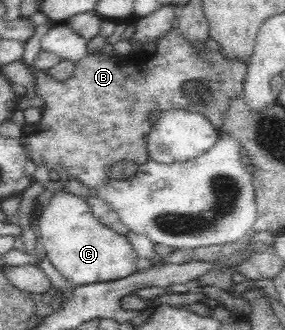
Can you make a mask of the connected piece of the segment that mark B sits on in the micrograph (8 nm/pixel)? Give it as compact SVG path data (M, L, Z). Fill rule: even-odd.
M171 29L165 32L157 41L156 53L151 59L139 61L135 66L129 66L127 60L115 55L107 55L102 51L87 53L79 63L75 64L74 75L65 82L57 82L49 78L46 70L36 69L35 65L27 65L37 81L37 95L44 101L42 118L38 123L25 123L21 127L18 138L25 151L25 157L33 160L35 166L43 162L56 171L62 167L68 175L74 175L89 189L95 189L106 182L108 167L117 162L133 161L137 165L149 160L147 155L147 138L150 132L149 113L151 111L165 111L171 108L183 108L199 112L220 129L222 117L233 98L243 92L245 77L247 76L247 61L225 58L219 49L221 46L213 39L205 41L205 47L198 51L183 37L181 30Z

